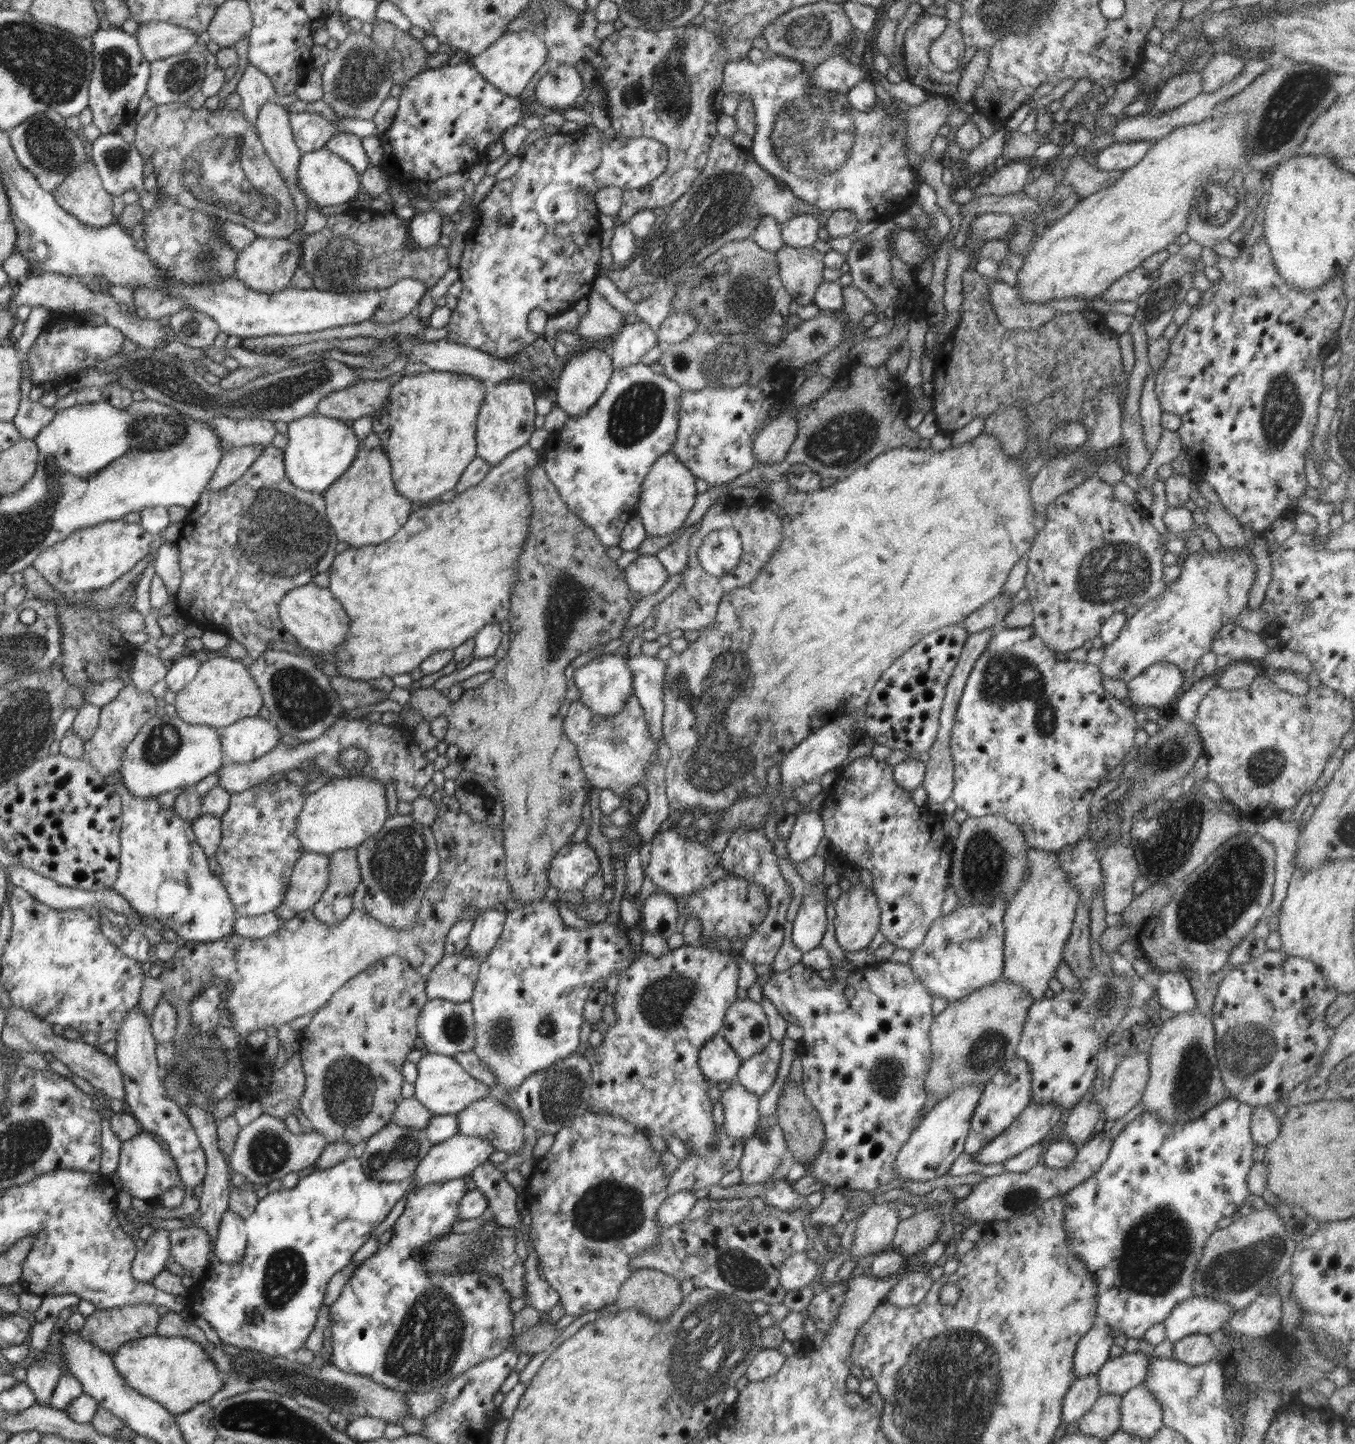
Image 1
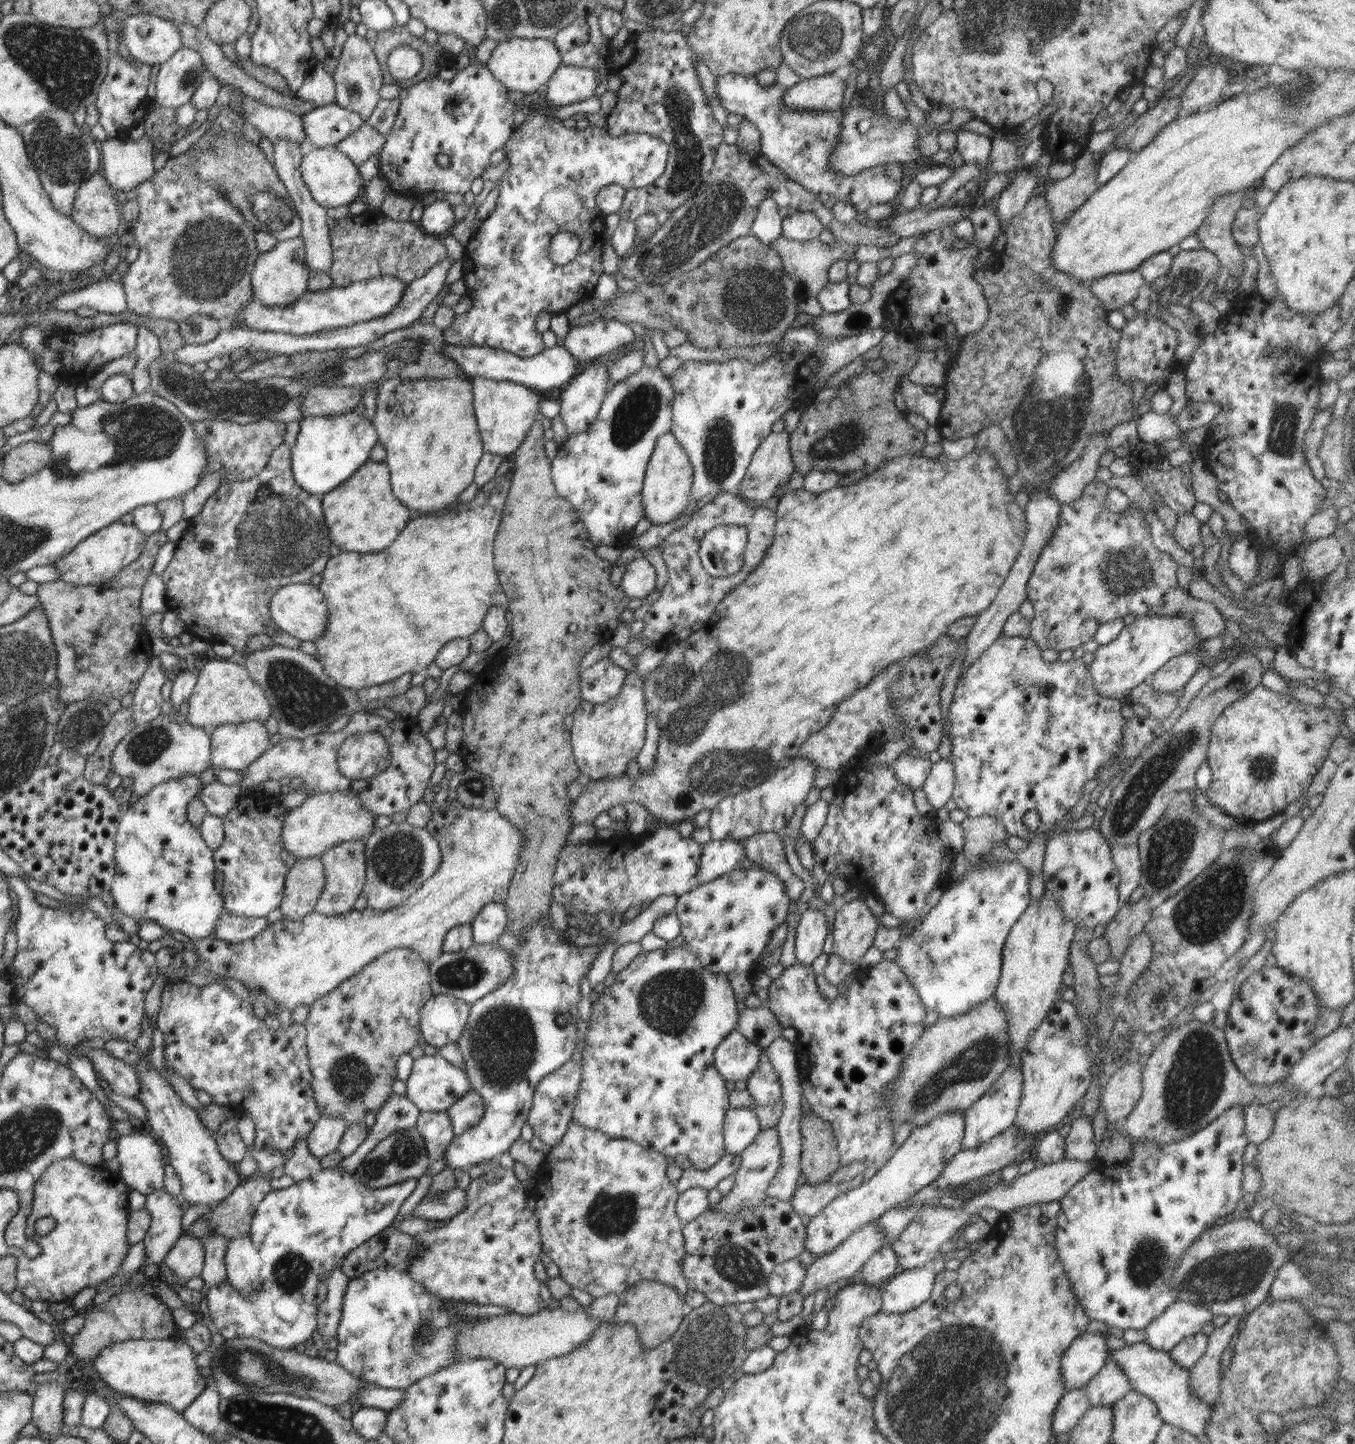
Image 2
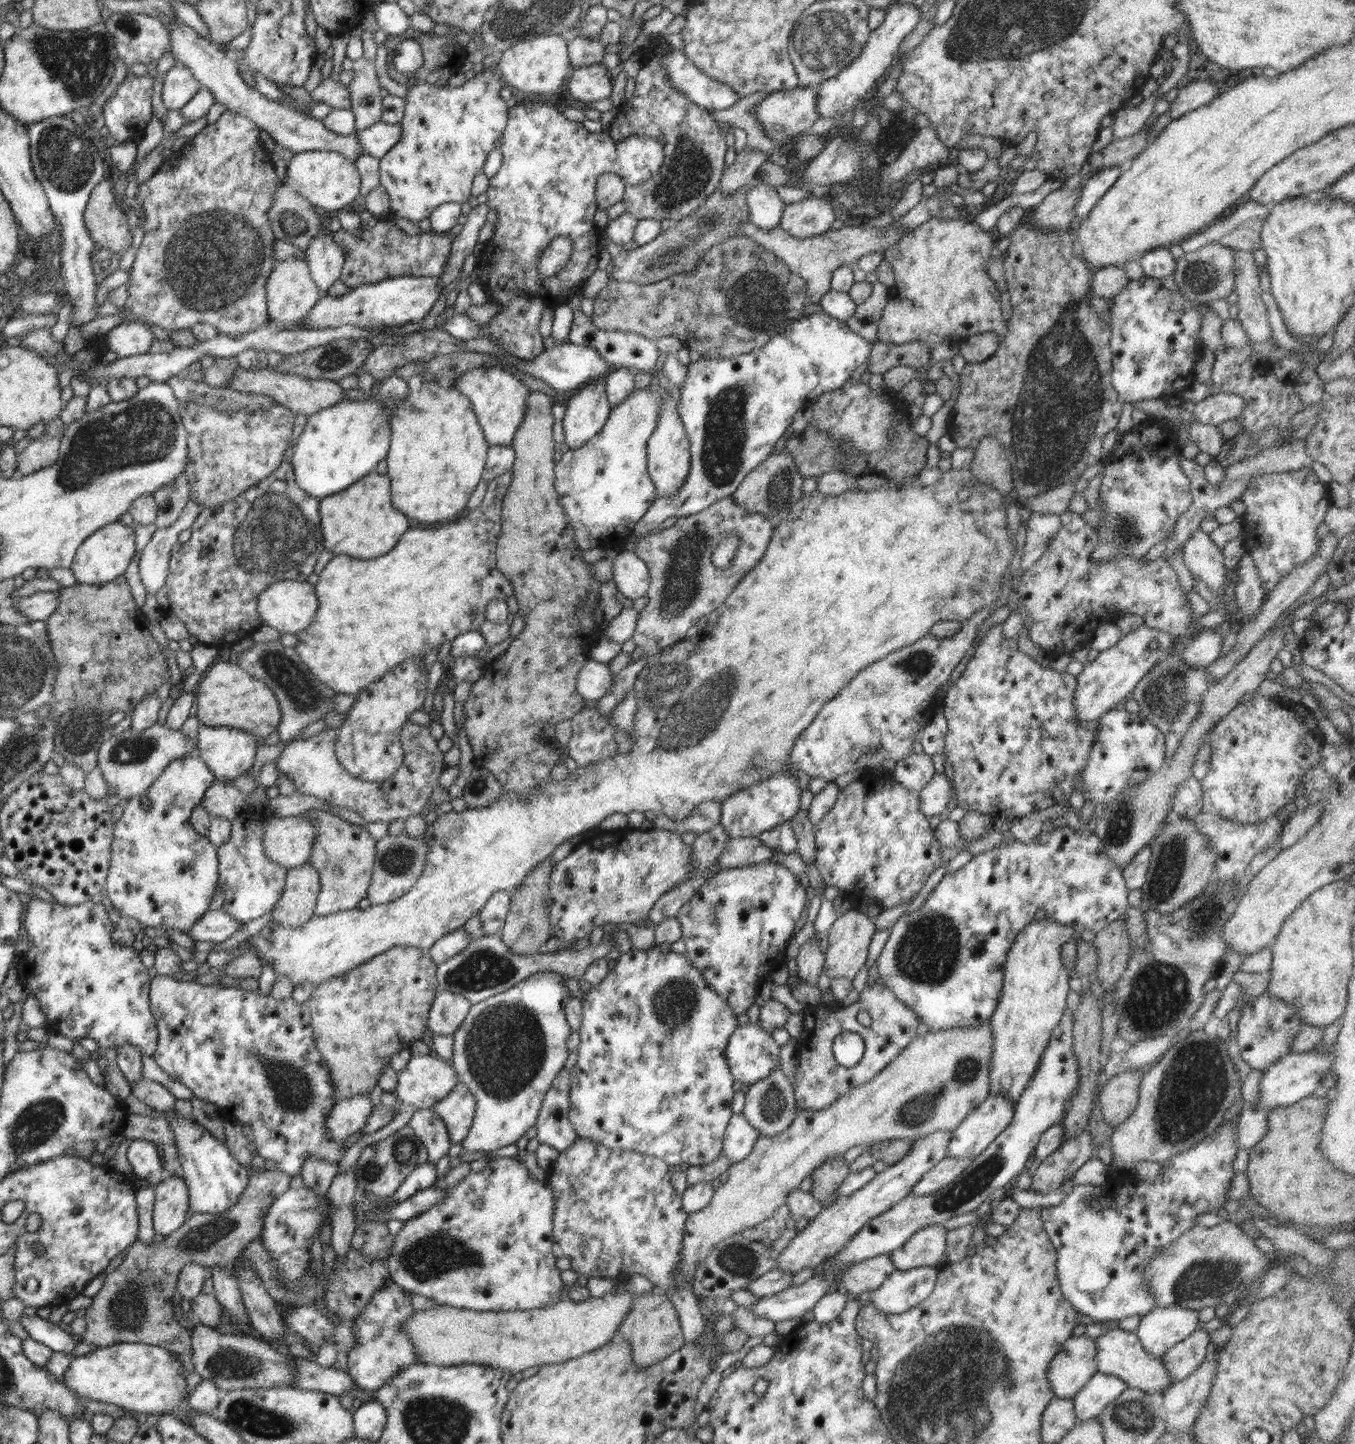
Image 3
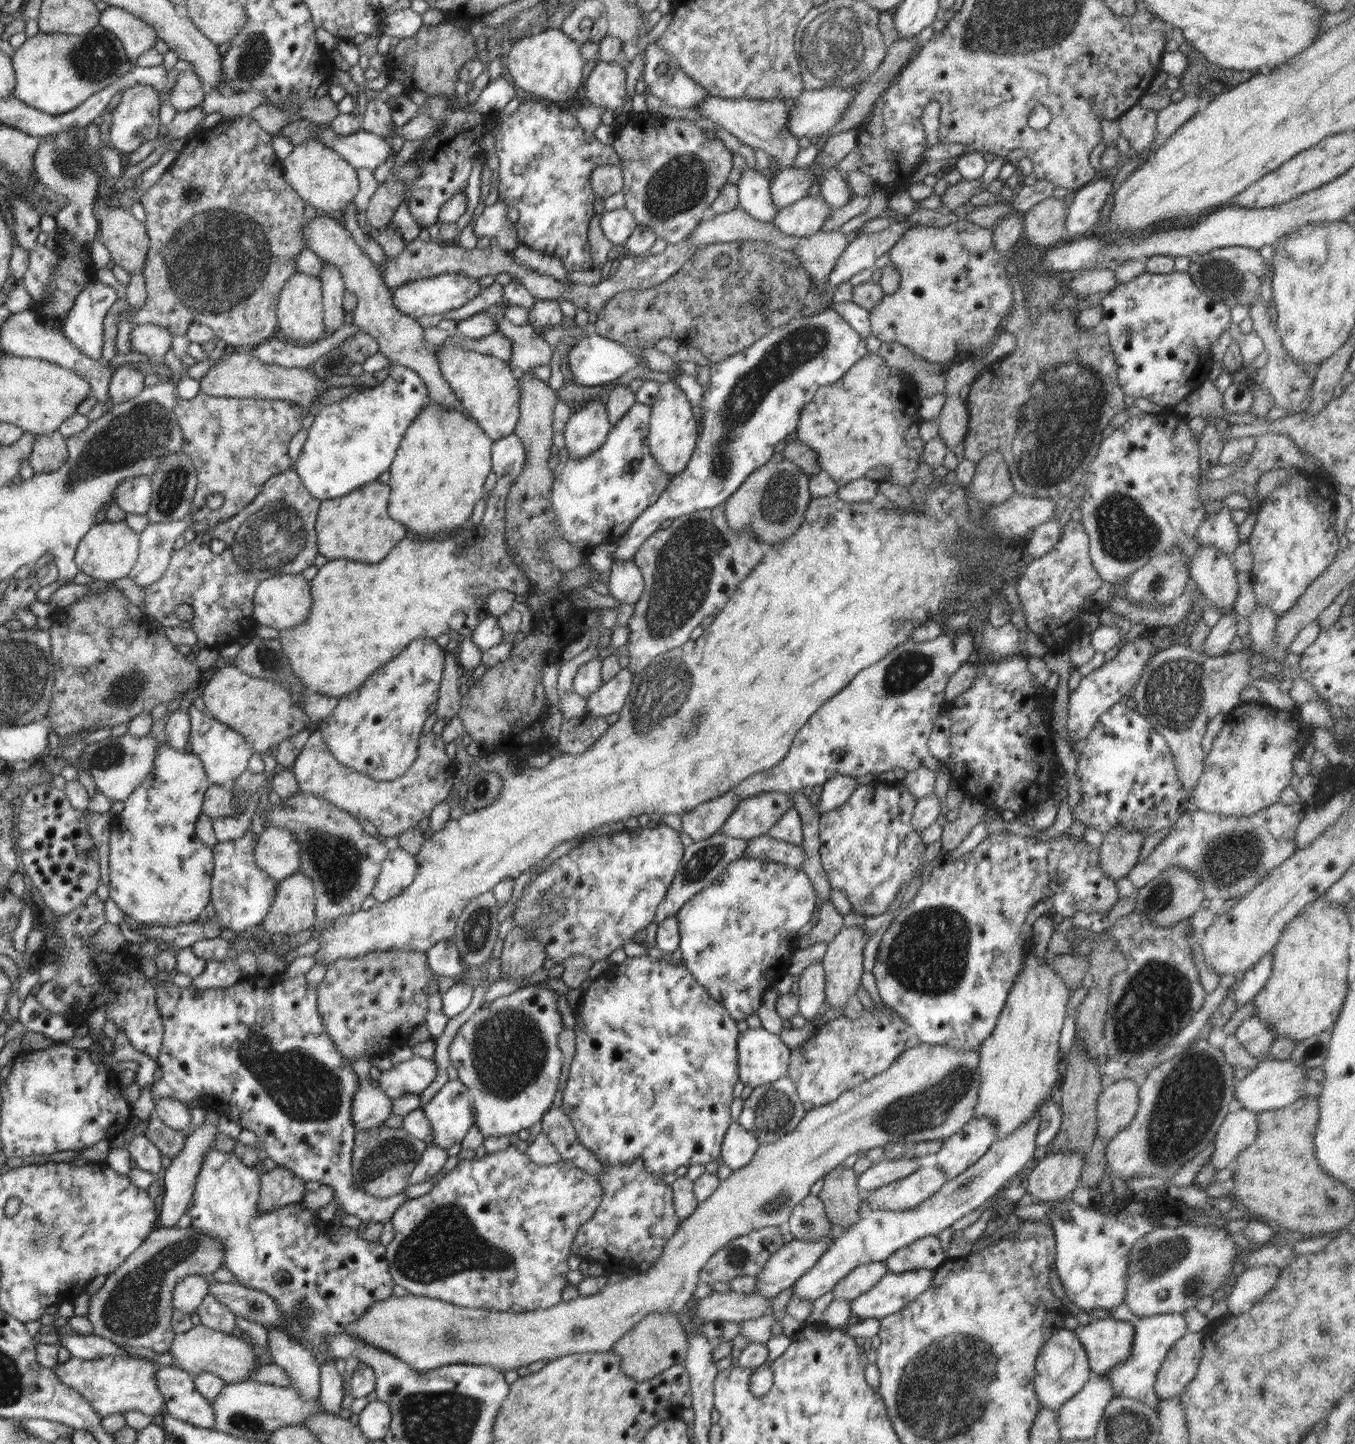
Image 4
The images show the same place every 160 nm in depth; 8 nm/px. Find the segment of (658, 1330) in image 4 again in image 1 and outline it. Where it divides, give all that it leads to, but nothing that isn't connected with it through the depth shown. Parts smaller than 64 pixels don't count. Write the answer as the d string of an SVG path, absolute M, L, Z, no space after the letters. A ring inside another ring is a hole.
M650 1268L636 1269L622 1283L613 1310L636 1307L655 1321L663 1321L684 1300L679 1280Z

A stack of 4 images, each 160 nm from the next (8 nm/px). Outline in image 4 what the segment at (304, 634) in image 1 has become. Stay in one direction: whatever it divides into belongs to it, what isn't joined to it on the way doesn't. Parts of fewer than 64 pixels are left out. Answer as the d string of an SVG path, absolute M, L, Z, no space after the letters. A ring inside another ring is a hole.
M288 574L262 580L253 596L253 617L257 624L282 631L302 624L310 614L312 595L302 574Z

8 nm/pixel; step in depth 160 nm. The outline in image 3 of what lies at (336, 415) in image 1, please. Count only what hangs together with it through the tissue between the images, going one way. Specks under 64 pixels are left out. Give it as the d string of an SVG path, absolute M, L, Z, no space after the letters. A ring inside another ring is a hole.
M238 367L227 385L243 393L260 393L271 396L276 404L288 407L295 415L304 414L307 417L346 399L345 392L337 381L318 378L308 379L289 372L278 372L270 367L267 369Z

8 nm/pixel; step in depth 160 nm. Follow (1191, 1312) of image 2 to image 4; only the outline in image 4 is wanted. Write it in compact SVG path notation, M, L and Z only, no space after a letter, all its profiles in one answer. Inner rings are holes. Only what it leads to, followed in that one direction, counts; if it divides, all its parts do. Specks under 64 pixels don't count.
M1162 1313L1142 1317L1133 1324L1133 1327L1134 1342L1129 1357L1112 1370L1105 1372L1102 1378L1109 1380L1114 1389L1115 1397L1136 1399L1158 1412L1159 1396L1155 1391L1157 1372L1174 1343L1188 1332L1187 1324L1183 1313Z

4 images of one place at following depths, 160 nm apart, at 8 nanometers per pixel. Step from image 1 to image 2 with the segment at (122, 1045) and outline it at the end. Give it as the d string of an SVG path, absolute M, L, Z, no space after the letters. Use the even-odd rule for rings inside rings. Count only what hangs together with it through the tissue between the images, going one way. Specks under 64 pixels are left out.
M147 1055L138 1062L134 1071L141 1082L137 1099L147 1112L148 1121L144 1128L151 1135L161 1139L168 1148L167 1161L174 1167L177 1177L181 1180L181 1199L204 1209L218 1205L244 1180L237 1173L236 1164L220 1154L214 1133L201 1122L198 1113L174 1092L171 1084L150 1068Z

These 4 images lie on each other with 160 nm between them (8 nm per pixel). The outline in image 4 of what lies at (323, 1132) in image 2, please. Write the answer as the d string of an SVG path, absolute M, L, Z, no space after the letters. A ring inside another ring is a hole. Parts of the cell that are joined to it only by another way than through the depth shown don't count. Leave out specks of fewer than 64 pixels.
M356 1059L351 1066L358 1075L360 1086L353 1094L351 1104L351 1121L356 1127L356 1133L380 1128L393 1113L394 1100L370 1083L369 1071L372 1064L368 1059Z

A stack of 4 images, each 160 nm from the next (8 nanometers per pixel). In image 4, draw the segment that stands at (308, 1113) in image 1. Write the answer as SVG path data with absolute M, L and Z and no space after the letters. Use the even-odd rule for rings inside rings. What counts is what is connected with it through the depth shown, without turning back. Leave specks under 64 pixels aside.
M425 951L369 952L360 958L339 958L327 965L324 980L318 984L318 1012L324 1029L346 1061L368 1059L373 1056L388 1057L394 1046L404 1047L419 1024L425 1023L428 1012L427 988L433 976Z

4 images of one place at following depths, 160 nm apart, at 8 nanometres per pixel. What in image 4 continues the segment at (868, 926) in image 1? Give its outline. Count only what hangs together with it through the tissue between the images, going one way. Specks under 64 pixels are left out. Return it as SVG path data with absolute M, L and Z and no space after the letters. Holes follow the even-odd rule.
M843 926L841 931L828 943L827 951L821 962L826 979L825 1000L830 1004L830 1008L840 1011L841 1015L846 1002L856 996L861 984L860 980L862 980L862 974L864 974L862 950L864 950L868 938L869 936L862 927Z

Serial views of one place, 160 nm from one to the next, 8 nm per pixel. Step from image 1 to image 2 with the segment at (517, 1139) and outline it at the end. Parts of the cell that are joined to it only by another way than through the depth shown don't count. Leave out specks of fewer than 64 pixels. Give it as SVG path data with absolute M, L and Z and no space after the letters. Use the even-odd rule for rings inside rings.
M473 1089L459 1098L448 1110L453 1134L458 1137L480 1123L485 1113L482 1097Z

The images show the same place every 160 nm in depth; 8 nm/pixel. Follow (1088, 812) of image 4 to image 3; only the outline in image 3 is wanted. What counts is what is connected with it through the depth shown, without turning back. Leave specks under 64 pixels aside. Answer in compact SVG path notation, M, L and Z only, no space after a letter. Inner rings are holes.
M1124 709L1109 710L1098 722L1096 742L1081 773L1082 794L1085 803L1092 800L1093 804L1100 804L1104 808L1119 800L1120 792L1124 792L1126 787L1145 781L1152 773L1161 769L1162 763L1166 760L1165 734L1139 712L1130 713Z

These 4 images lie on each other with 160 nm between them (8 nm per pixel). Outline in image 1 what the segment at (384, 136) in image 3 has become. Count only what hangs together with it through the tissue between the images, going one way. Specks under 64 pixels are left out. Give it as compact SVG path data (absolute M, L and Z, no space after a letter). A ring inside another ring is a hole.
M348 132L335 134L326 141L324 147L349 162L358 174L364 173L370 167L370 159L364 150L361 138L355 134Z

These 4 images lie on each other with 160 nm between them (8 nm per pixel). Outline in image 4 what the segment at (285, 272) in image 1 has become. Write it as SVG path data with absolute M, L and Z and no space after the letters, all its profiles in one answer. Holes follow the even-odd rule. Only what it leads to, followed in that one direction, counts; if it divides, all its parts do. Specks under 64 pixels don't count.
M296 271L282 287L278 304L278 335L297 344L310 344L329 334L324 323L321 280L305 272Z

